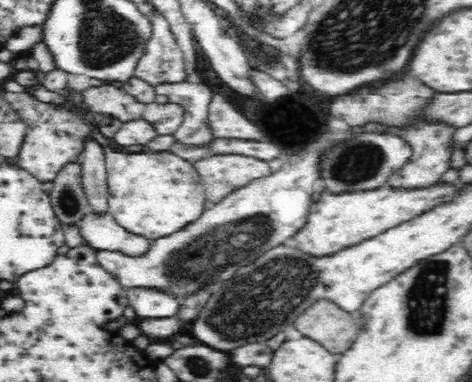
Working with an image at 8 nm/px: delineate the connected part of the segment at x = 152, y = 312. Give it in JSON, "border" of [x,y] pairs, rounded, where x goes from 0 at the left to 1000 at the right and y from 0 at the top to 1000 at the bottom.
{"border":[[[269,759],[267,777],[275,809],[301,835],[347,835],[369,830],[377,819],[377,788],[356,777],[356,767],[335,767],[331,759]]]}

